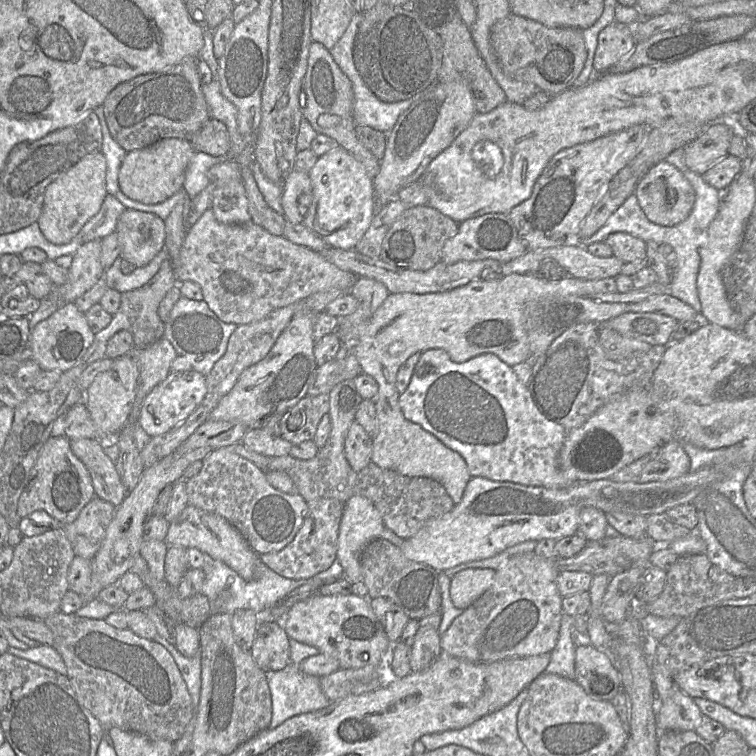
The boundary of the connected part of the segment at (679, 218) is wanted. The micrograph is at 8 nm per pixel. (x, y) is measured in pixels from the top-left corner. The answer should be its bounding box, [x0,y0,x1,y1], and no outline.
[634,160,696,227]

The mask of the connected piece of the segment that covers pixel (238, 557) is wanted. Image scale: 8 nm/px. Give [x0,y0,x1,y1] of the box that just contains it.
[165,504,258,580]

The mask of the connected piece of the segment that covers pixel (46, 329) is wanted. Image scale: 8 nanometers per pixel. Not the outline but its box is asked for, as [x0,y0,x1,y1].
[31,303,94,373]

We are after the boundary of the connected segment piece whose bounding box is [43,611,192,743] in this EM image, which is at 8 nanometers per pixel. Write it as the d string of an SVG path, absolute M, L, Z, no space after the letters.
M61 611L46 617L44 623L53 633L53 645L67 667L67 677L77 699L101 723L106 731L112 727L136 732L153 739L175 742L192 717L192 698L186 683L168 650L152 640L136 635L129 628L117 629L105 619L80 617Z

